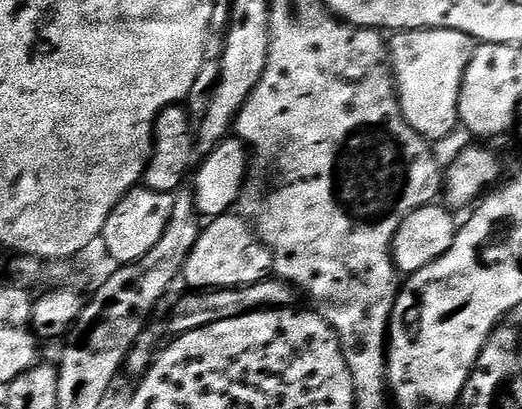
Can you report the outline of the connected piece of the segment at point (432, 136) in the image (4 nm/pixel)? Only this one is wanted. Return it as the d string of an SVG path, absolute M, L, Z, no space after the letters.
M435 27L399 31L389 40L388 50L394 68L398 100L408 125L412 125L416 133L431 141L437 141L446 139L454 130L459 130L460 89L475 46L476 40L468 37L468 33Z

